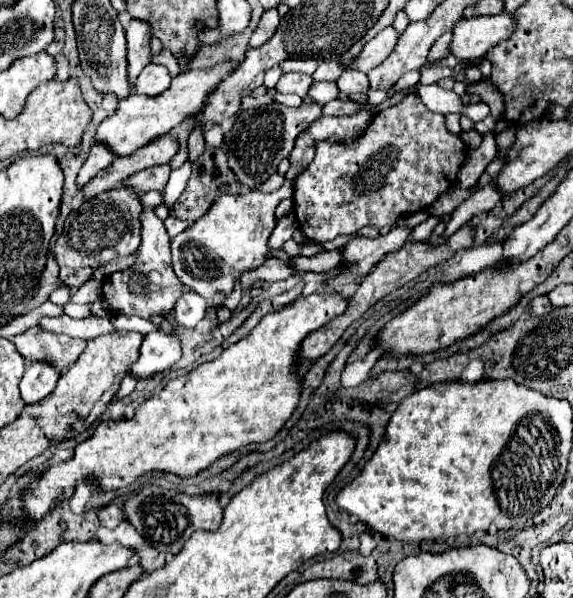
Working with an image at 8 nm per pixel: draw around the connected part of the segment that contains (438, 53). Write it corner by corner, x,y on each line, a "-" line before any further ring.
447,31
443,37
439,37
439,39
435,41
433,49
431,49
431,51
429,51
429,55
427,55
427,61
429,61
429,63
437,63
437,61
445,59
445,57
451,53
451,51
449,51
451,37
453,37
453,33
451,33
451,31

